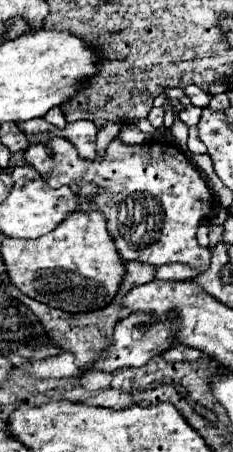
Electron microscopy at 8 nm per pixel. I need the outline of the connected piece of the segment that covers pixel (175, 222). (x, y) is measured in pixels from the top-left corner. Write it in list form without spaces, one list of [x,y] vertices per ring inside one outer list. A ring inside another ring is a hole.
[[[119,138],[111,142],[107,148],[105,158],[95,160],[79,160],[75,146],[69,144],[69,140],[51,140],[53,156],[47,154],[47,148],[43,144],[31,144],[25,152],[27,164],[31,164],[39,174],[45,176],[47,184],[53,188],[69,186],[79,196],[79,206],[83,212],[101,210],[107,218],[109,234],[113,236],[117,250],[123,260],[137,260],[153,266],[163,266],[171,262],[189,264],[197,270],[207,270],[207,264],[211,262],[211,250],[201,248],[197,244],[197,228],[203,224],[205,218],[211,218],[215,210],[215,198],[211,188],[203,182],[199,170],[193,166],[193,162],[179,150],[175,142],[149,142],[143,146],[125,146]]]

